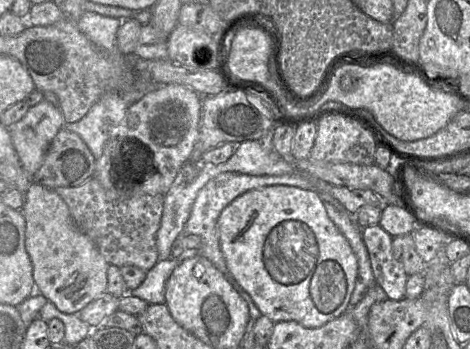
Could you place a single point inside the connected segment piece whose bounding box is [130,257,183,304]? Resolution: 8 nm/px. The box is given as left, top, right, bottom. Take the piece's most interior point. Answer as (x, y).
(152, 290)

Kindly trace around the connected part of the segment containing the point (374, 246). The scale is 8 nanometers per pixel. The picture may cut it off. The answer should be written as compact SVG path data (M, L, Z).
M379 224L362 229L375 281L391 300L405 298L408 275L393 255L393 237Z

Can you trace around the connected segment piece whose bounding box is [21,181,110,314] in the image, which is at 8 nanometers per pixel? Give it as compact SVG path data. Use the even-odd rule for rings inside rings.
M32 181L24 195L25 248L33 266L33 278L42 295L59 311L74 314L107 292L110 264L94 242L74 223L67 204L52 189Z

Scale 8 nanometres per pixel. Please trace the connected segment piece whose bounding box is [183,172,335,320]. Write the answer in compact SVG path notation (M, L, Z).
M224 172L212 178L198 192L195 202L192 206L190 216L183 231L184 235L193 234L193 235L198 235L201 238L202 246L198 251L198 254L207 258L225 276L227 281L246 301L249 307L250 319L253 320L257 320L262 315L262 313L255 305L251 296L240 286L240 284L236 281L236 279L233 277L233 275L231 274L231 272L227 267L218 237L217 221L223 209L226 206L228 206L238 196L252 189L266 187L269 185L289 185L289 186L299 187L302 189L316 190L322 196L324 205L325 202L335 202L335 200L331 197L331 187L332 187L331 184L320 179L312 179L311 177L303 175L299 172L296 172L295 174L287 174L279 176L272 176L272 175L254 176L243 173Z

